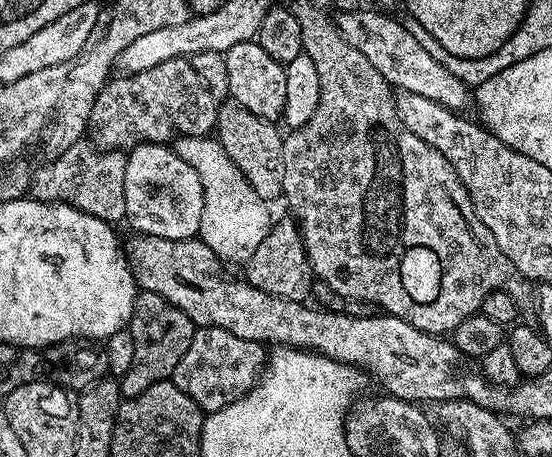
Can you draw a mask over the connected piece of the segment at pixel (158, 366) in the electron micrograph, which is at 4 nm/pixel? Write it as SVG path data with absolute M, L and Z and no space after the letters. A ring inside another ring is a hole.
M141 291L134 302L132 319L127 326L127 331L134 338L134 362L130 370L119 377L121 397L137 396L142 394L142 390L150 390L150 386L171 378L175 367L190 346L196 329L196 325L190 318L186 318L186 314L182 314L182 310L178 310L178 306L166 302L166 298L158 294Z

